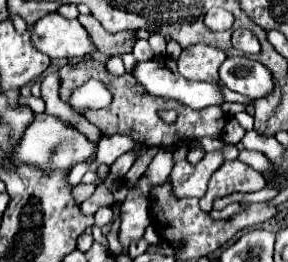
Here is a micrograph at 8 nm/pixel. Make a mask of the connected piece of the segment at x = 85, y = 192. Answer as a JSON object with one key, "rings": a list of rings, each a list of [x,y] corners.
{"rings":[[[79,184],[79,186],[71,188],[71,196],[73,196],[73,200],[75,200],[77,204],[81,204],[81,202],[87,200],[87,198],[91,198],[93,192],[95,192],[95,184]]]}

